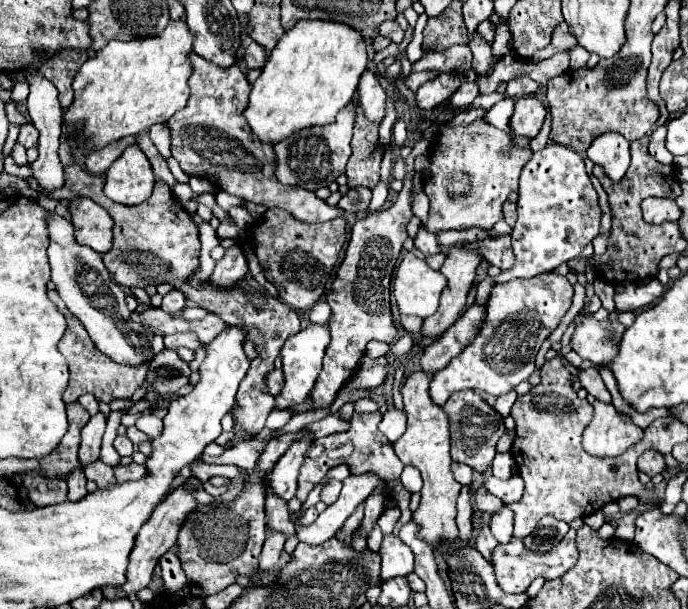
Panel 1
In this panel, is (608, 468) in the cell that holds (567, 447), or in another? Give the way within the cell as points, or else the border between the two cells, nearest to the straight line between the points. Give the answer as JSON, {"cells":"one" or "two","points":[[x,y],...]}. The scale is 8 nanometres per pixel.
{"cells":"one","points":[[587,460]]}

